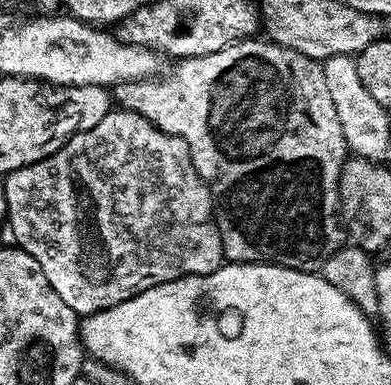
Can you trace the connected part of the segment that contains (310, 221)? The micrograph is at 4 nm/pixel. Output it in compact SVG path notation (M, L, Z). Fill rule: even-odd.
M251 38L238 44L229 44L216 54L188 56L167 80L147 78L135 82L119 84L113 89L112 96L123 109L144 117L149 124L155 124L158 131L169 136L178 136L190 148L190 157L200 174L200 178L210 187L214 198L214 219L218 222L218 233L222 239L222 255L232 264L256 264L265 262L282 270L317 273L347 243L348 237L338 203L338 187L342 178L342 168L348 159L348 149L340 118L336 118L336 106L332 106L332 94L328 91L328 82L324 78L324 67L310 56L300 54L291 48L285 48L265 39Z

